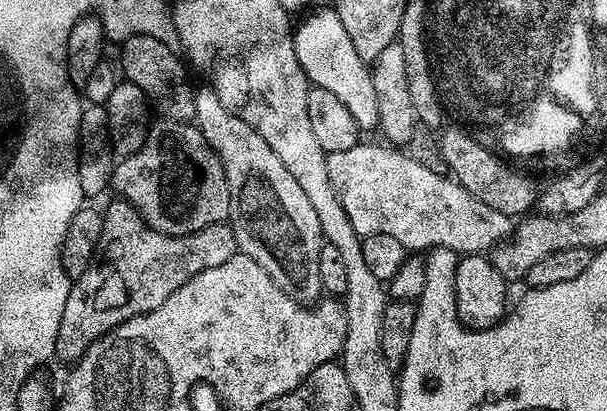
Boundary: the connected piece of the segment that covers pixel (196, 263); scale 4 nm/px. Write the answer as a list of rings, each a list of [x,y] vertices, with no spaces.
[[[112,198],[108,208],[103,209],[103,214],[102,238],[96,247],[96,256],[90,262],[86,274],[82,274],[82,278],[74,281],[70,294],[66,298],[66,310],[62,310],[62,326],[58,326],[55,359],[65,360],[65,365],[68,366],[80,360],[82,354],[86,354],[88,347],[98,338],[105,336],[112,328],[117,328],[119,324],[130,318],[141,316],[162,306],[162,302],[166,302],[166,298],[170,298],[170,294],[174,294],[178,286],[190,282],[194,274],[202,274],[202,270],[210,270],[213,266],[222,266],[226,258],[230,258],[238,251],[234,230],[228,222],[211,224],[194,234],[171,236],[150,227],[140,217],[140,211],[123,198]]]

